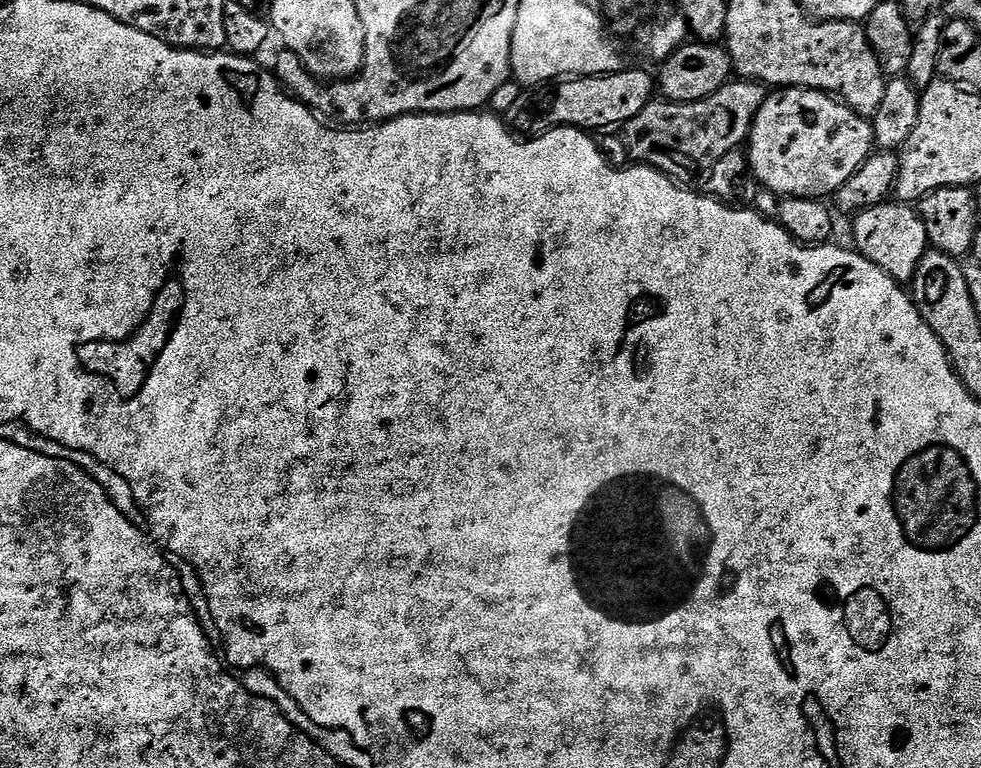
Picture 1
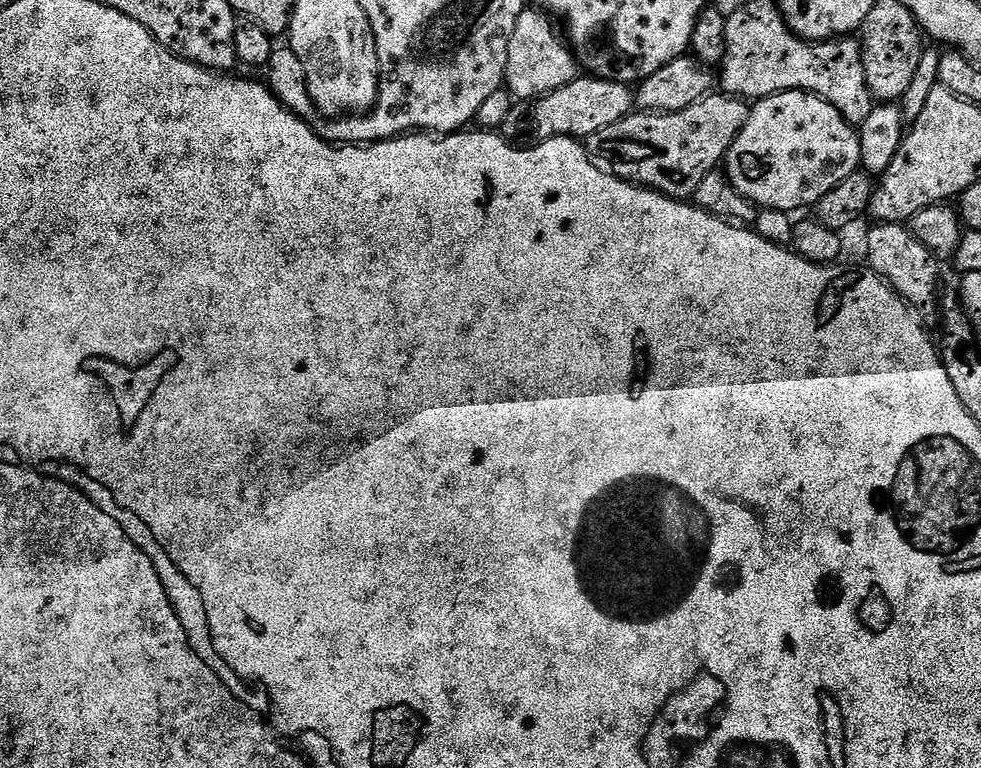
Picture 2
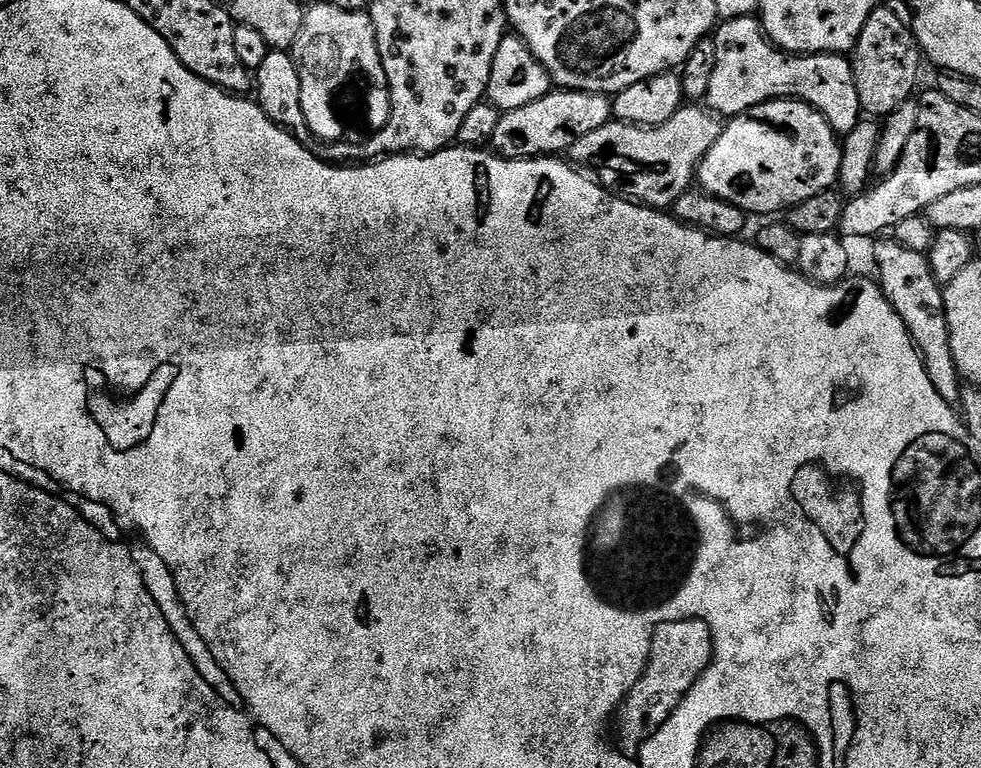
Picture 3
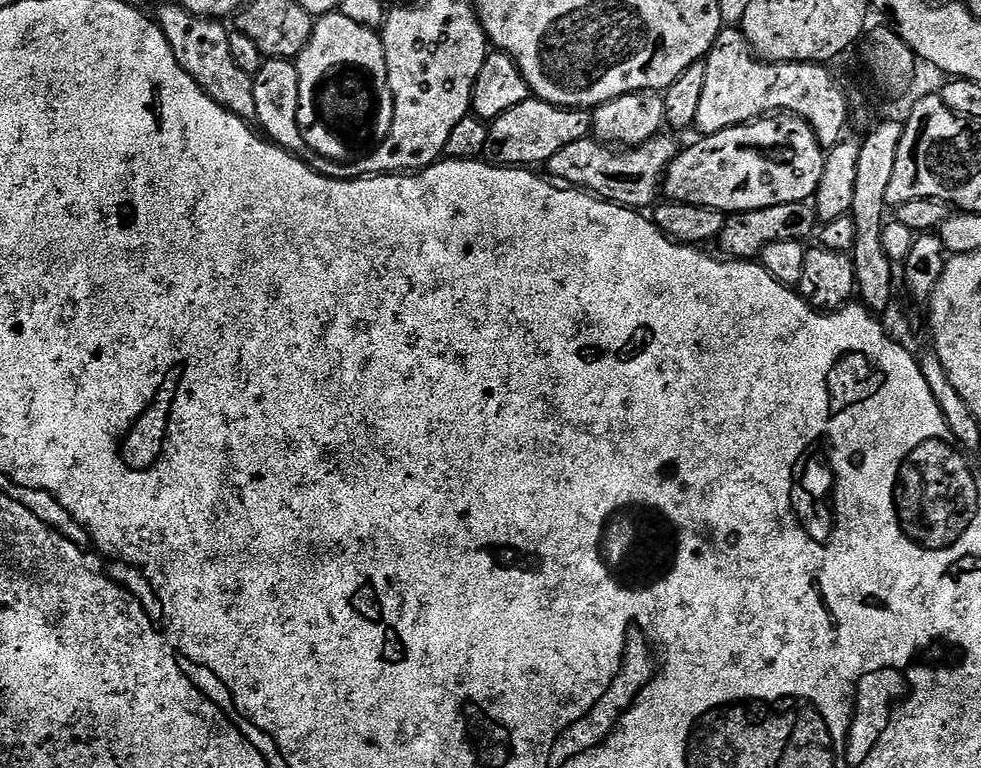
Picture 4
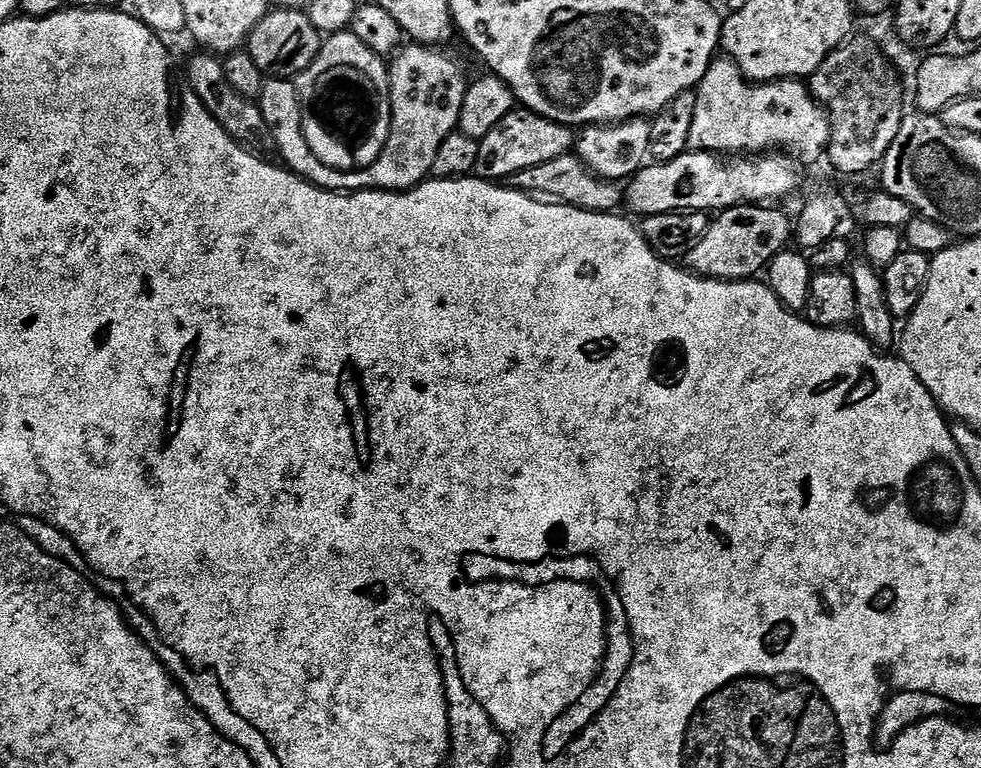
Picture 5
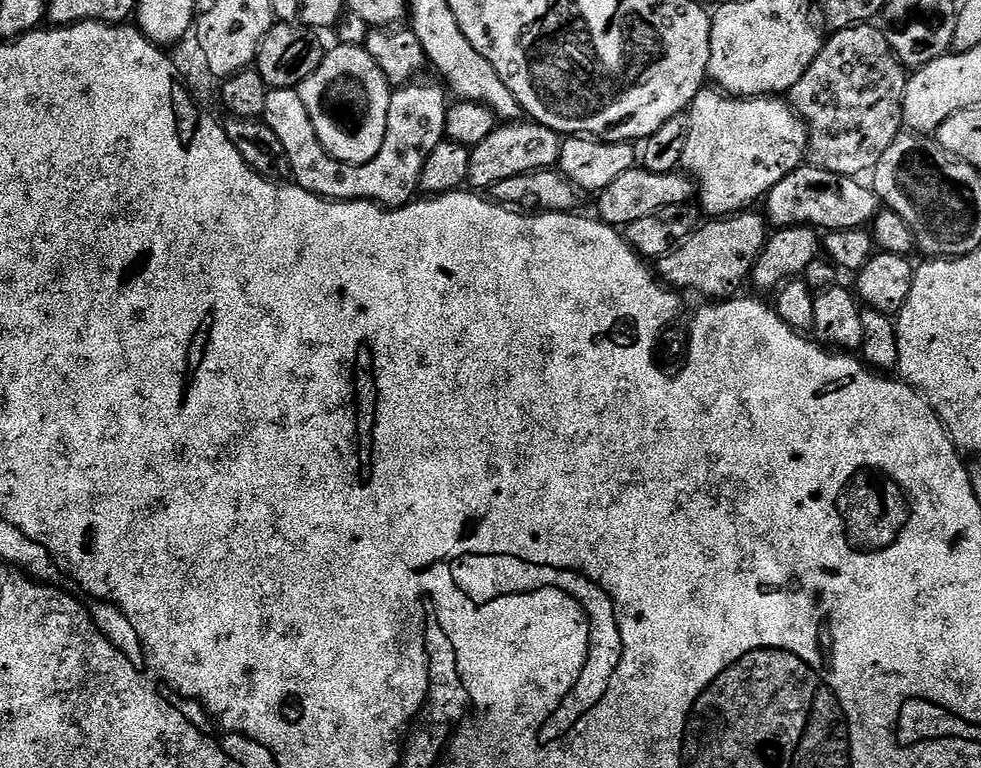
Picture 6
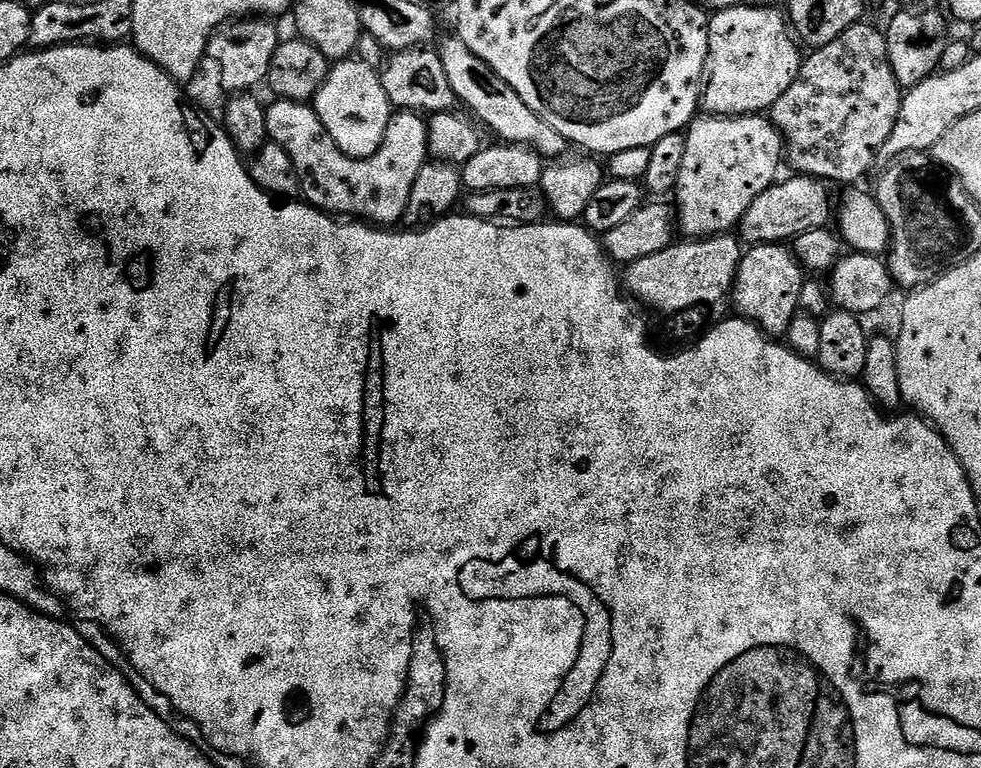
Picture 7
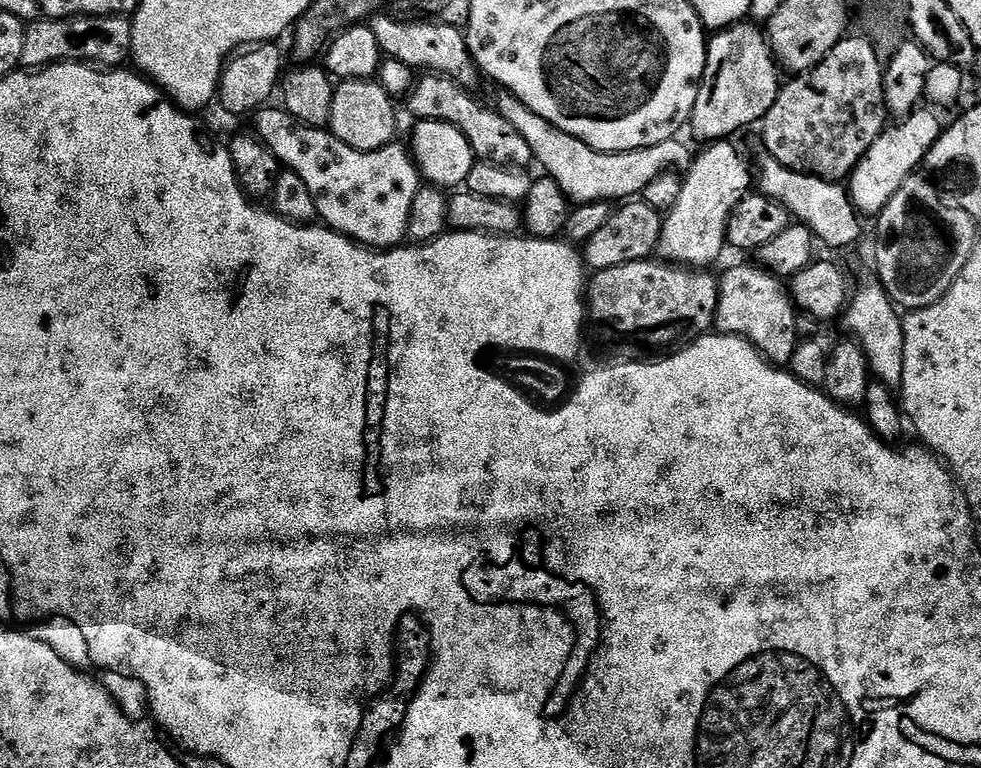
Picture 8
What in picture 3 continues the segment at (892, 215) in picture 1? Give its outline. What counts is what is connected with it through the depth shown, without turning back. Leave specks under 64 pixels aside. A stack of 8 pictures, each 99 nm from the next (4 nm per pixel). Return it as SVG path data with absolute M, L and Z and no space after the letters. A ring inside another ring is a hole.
M880 238L875 243L878 283L884 296L890 306L894 306L898 318L902 318L914 346L920 352L926 374L930 374L934 390L942 394L947 404L959 405L962 381L960 372L956 369L954 354L950 350L950 326L946 322L944 288L934 278L927 255L918 250L906 250L906 246L894 238Z

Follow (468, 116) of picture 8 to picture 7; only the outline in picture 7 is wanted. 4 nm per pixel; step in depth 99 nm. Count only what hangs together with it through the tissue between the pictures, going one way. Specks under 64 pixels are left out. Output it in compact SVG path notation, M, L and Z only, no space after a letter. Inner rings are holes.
M432 46L407 48L391 53L380 72L380 81L393 109L402 112L415 112L431 118L439 112L453 111L458 104L454 89L450 86L450 78L446 78L439 51Z

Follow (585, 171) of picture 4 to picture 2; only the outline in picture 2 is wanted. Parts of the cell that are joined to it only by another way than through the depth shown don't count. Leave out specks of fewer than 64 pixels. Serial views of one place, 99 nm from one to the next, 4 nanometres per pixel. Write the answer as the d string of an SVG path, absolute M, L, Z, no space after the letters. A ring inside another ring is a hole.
M709 94L697 104L691 104L686 106L686 110L677 112L633 111L614 122L614 126L606 126L606 130L598 130L594 135L587 137L588 156L596 161L598 170L617 176L627 184L638 184L641 188L650 188L653 192L671 196L674 200L687 201L695 197L698 182L702 182L706 174L721 167L722 161L727 157L728 147L732 145L734 138L738 138L750 111L749 105L739 96L716 95Z

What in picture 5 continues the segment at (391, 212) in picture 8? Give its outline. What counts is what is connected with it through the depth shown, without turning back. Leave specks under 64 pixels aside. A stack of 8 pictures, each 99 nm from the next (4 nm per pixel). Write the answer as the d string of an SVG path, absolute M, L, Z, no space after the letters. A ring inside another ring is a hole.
M409 43L401 47L390 64L392 81L392 125L386 146L368 168L355 172L339 172L326 166L310 150L306 134L302 130L302 106L295 83L288 78L265 79L258 97L262 118L274 134L276 152L281 156L283 167L293 176L309 180L328 192L408 192L417 188L432 176L434 158L442 142L457 131L462 114L462 98L470 80L464 77L464 68L443 47Z

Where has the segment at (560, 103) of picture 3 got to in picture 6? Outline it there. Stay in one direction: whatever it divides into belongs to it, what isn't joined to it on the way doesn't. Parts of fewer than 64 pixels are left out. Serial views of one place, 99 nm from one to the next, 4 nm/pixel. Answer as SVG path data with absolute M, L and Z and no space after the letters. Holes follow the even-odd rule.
M504 122L478 146L471 149L468 184L476 190L491 190L498 182L531 172L552 170L560 163L561 133L535 122Z

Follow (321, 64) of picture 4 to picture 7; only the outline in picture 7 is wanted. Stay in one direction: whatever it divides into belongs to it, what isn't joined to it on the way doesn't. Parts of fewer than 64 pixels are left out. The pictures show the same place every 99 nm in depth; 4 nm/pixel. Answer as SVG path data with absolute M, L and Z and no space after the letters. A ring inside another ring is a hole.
M349 58L331 65L326 82L318 90L314 107L322 126L348 156L365 160L378 151L384 141L394 109L382 90L380 72L366 66L359 58Z

